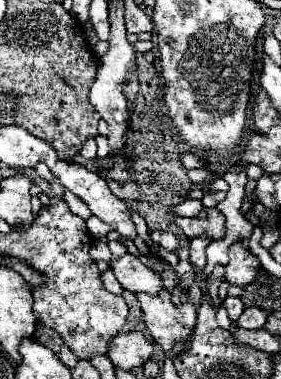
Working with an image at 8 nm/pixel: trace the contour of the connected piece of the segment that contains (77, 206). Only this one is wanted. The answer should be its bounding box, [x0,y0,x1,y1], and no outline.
[63,191,91,219]

